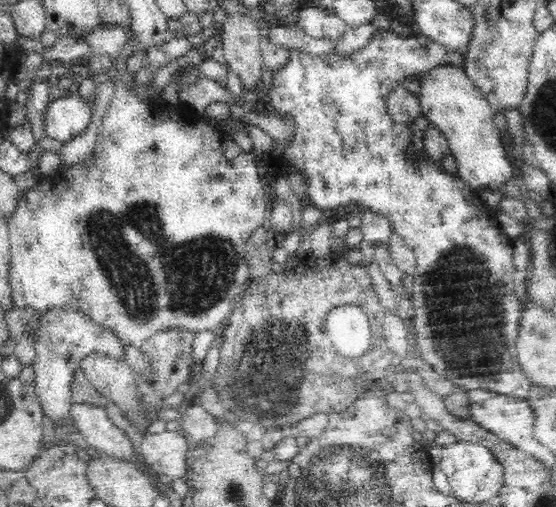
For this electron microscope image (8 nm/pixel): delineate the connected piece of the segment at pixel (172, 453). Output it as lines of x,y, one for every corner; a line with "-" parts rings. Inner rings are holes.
176,431
144,434
142,454
145,461
156,473
164,474
170,479
187,475
186,452
190,448
182,434

